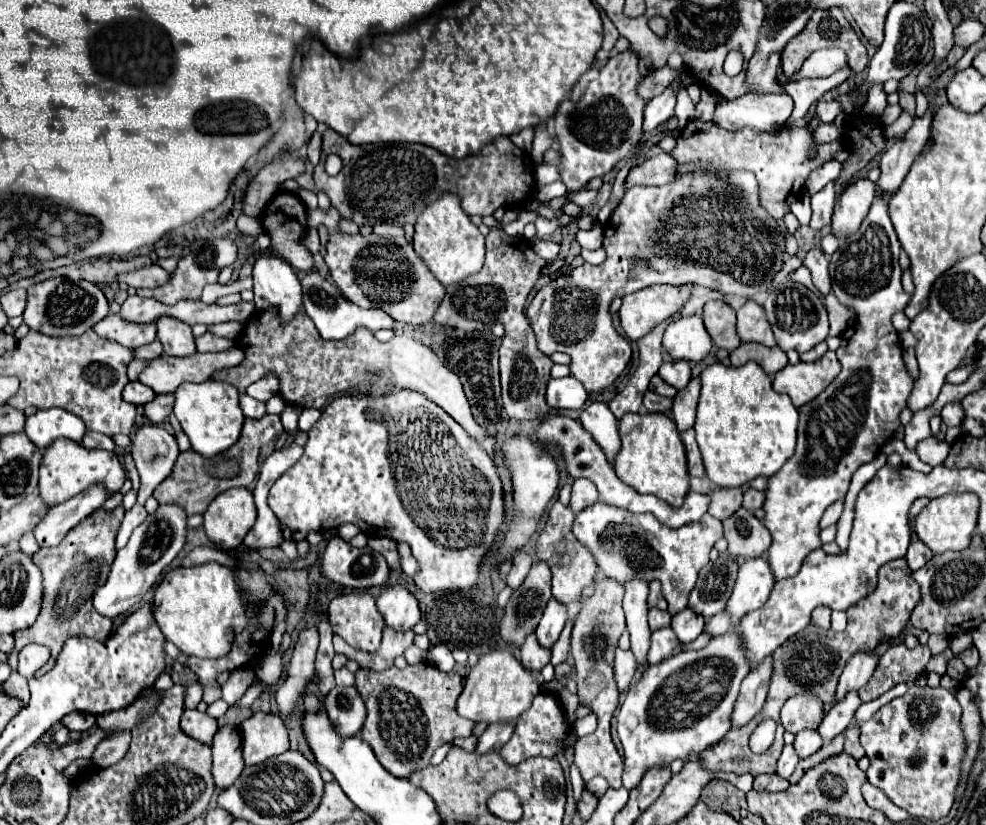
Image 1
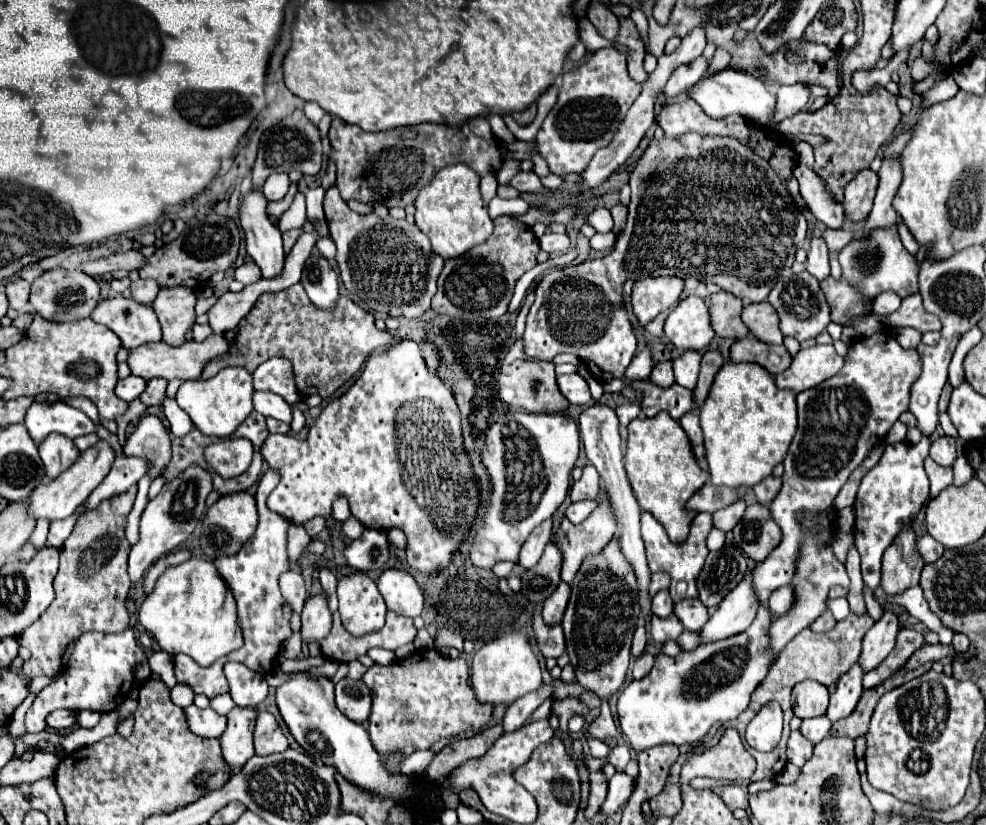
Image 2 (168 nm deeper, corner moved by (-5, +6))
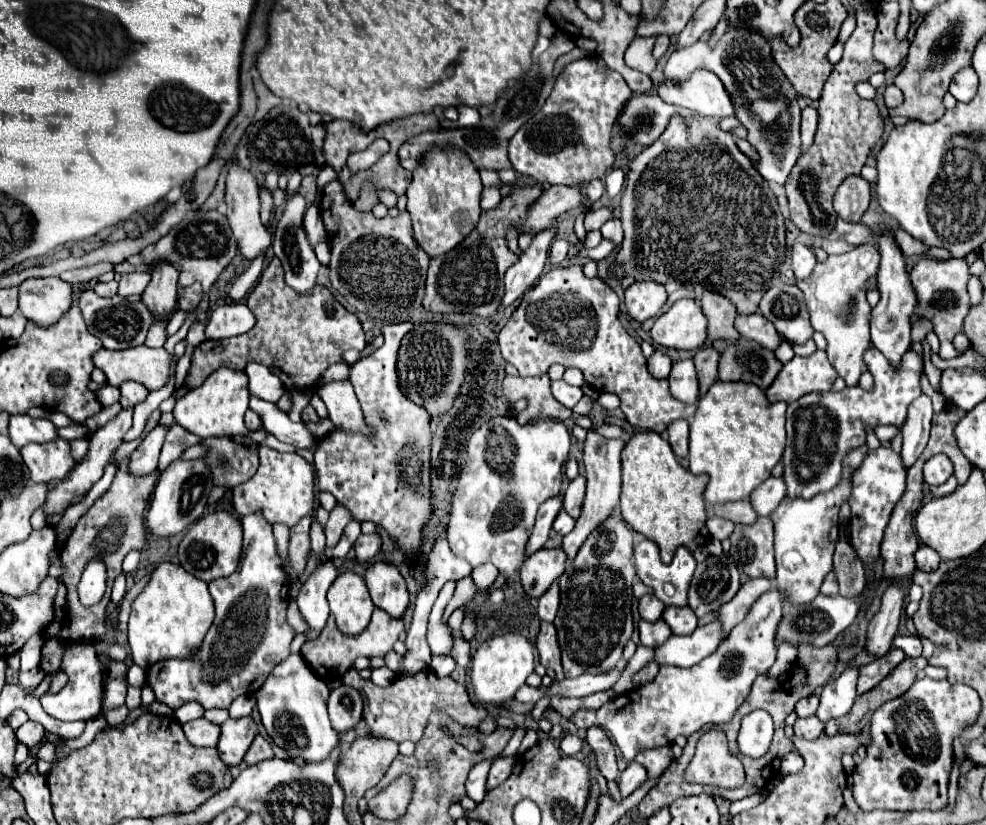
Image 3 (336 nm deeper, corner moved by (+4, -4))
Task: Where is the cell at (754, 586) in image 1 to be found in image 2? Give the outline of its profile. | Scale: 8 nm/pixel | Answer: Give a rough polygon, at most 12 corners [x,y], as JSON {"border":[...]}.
{"border":[[745,577],[699,631],[713,643],[745,631],[759,601]]}

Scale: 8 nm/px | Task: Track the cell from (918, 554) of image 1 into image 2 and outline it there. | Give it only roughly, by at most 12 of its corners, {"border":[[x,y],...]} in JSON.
{"border":[[931,535],[917,541],[925,563],[935,563],[945,547]]}

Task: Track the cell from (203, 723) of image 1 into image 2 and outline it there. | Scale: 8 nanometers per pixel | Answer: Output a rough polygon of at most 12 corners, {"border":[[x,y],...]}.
{"border":[[211,707],[185,709],[189,729],[199,737],[221,737],[227,717]]}

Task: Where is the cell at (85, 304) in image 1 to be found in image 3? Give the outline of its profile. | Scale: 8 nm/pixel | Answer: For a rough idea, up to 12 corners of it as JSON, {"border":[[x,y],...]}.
{"border":[[60,277],[20,283],[18,311],[48,327],[72,307]]}

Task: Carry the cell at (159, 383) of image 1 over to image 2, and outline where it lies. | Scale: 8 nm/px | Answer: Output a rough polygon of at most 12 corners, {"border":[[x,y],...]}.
{"border":[[213,333],[177,347],[145,343],[129,351],[133,375],[199,379],[205,363],[227,353]]}

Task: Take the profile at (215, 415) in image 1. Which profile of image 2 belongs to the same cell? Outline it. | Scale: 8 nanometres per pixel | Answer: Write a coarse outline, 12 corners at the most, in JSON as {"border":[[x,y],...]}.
{"border":[[243,367],[185,381],[175,399],[193,425],[229,437],[253,411]]}

